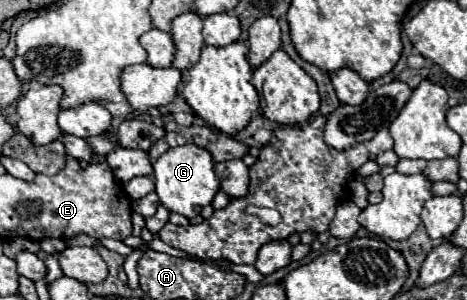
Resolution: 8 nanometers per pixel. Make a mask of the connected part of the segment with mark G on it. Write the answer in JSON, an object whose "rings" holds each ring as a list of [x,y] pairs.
{"rings":[[[195,145],[175,147],[163,153],[153,165],[153,177],[155,177],[155,193],[159,197],[159,203],[169,213],[181,213],[187,219],[199,215],[201,209],[209,205],[215,193],[219,191],[219,177],[215,177],[211,155]]]}

